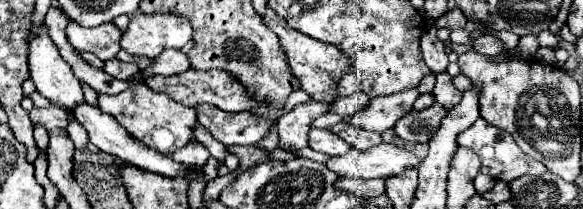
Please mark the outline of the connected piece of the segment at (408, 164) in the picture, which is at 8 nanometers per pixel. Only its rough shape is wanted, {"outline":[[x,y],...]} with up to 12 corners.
{"outline":[[379,144],[349,150],[327,166],[351,178],[389,178],[419,168],[421,158]]}

